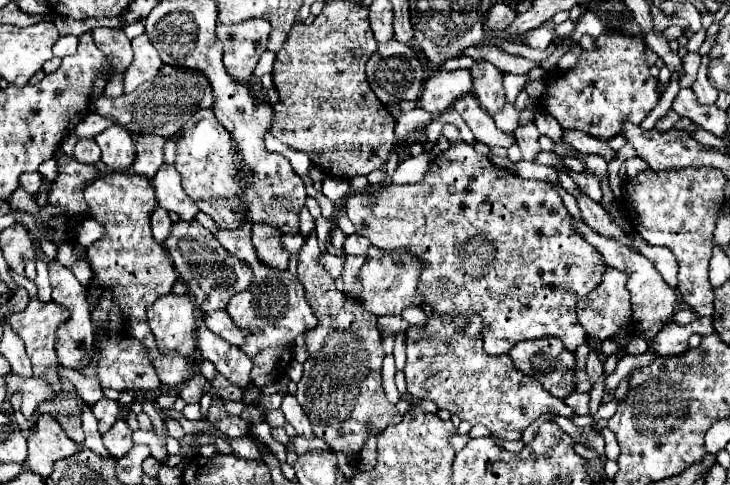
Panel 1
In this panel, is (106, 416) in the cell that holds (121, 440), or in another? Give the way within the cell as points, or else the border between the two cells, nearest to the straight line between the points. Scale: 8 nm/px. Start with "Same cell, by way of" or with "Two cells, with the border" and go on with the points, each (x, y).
Two cells, with the border (103, 434), (107, 434), (107, 432), (114, 426), (114, 423), (116, 423), (116, 421), (119, 420), (121, 416)

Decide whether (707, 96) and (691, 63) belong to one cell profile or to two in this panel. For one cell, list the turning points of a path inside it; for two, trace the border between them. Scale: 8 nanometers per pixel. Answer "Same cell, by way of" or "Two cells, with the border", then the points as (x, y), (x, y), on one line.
Two cells, with the border (691, 88), (691, 86), (695, 83), (695, 80), (697, 79), (697, 72), (701, 63), (701, 58)

